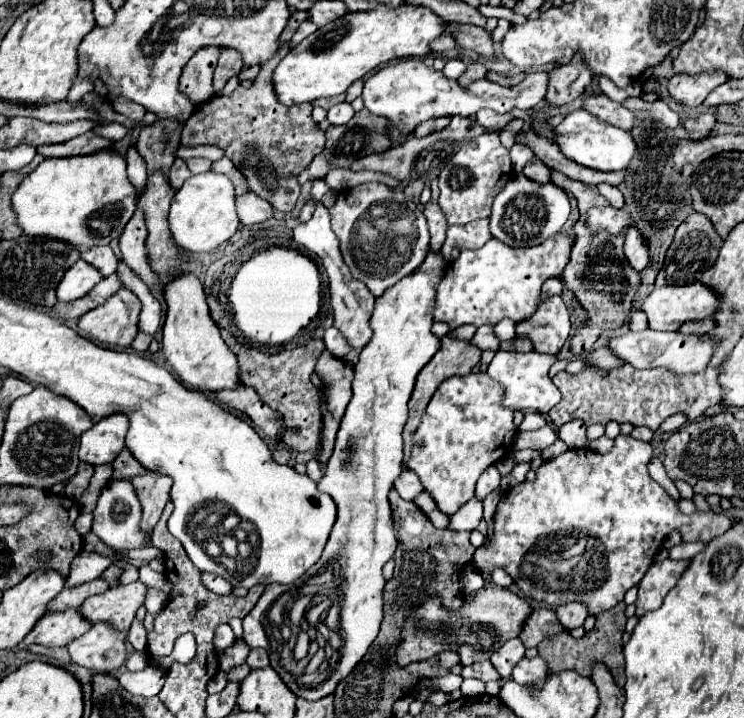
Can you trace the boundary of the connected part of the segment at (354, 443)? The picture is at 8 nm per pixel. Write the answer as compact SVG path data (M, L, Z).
M429 253L425 263L411 273L409 277L401 279L397 285L393 285L391 289L385 291L383 297L379 297L375 301L375 311L371 317L371 327L373 327L373 339L369 341L369 345L361 351L359 361L355 365L355 379L353 379L353 397L345 409L345 415L341 419L339 431L337 431L337 441L335 441L335 451L325 467L325 475L321 477L321 481L317 483L317 487L325 493L331 495L331 499L337 505L337 521L333 525L333 531L329 535L329 541L325 545L325 551L319 559L319 573L329 569L329 567L339 567L341 569L341 587L339 591L341 595L341 611L339 611L339 627L341 627L341 639L343 639L343 647L341 647L341 659L339 665L335 669L335 673L323 681L321 685L317 685L315 689L307 689L295 683L295 679L291 677L291 673L285 667L279 667L279 645L273 647L273 643L267 639L265 635L265 627L263 627L263 619L267 609L279 599L279 593L283 593L281 585L267 585L261 599L257 601L257 605L249 611L249 615L243 619L243 641L249 647L263 647L269 653L271 659L271 667L281 675L281 679L285 681L285 685L301 699L307 701L317 701L321 697L327 697L335 691L337 683L341 679L345 679L355 665L363 659L363 655L367 653L369 645L373 643L373 639L379 633L379 625L381 625L381 613L383 613L383 587L385 587L385 579L381 573L381 567L393 557L395 549L397 549L397 539L393 533L393 519L391 519L391 507L389 507L389 491L393 487L393 481L399 477L401 473L401 461L403 461L403 427L407 421L407 401L411 397L413 385L415 385L415 377L417 373L423 369L423 365L427 365L427 361L437 353L441 341L431 333L431 325L433 325L433 301L435 301L435 289L443 277L443 267L447 263L443 261L441 253Z

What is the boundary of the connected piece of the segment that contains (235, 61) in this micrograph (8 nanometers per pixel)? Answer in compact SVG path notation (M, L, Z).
M221 47L221 55L215 67L215 77L213 77L213 87L215 91L221 91L225 83L235 77L241 71L241 53L229 47Z

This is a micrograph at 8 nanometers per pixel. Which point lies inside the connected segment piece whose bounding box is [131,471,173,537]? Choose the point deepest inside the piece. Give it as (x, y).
(153, 490)

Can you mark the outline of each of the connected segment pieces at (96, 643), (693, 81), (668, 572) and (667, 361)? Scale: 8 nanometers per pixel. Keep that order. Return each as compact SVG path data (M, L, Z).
M93 625L85 635L67 645L69 657L97 673L117 671L127 659L127 631L115 631L111 625Z
M701 73L701 75L673 75L667 83L671 99L681 105L697 107L715 87L727 81L725 73Z
M673 559L653 563L653 567L647 571L643 581L639 583L635 615L641 617L643 613L657 609L663 603L669 589L675 587L677 579L687 569L687 565L689 565L689 561L673 561Z
M645 329L641 333L619 333L615 337L611 337L607 341L607 349L619 357L621 361L629 363L635 369L653 369L653 367L667 367L671 371L675 371L677 375L687 375L687 373L701 373L705 371L713 349L717 345L713 341L709 341L707 337L695 337L695 335L683 335L679 331L671 331L671 333L661 333L661 331L653 331L653 329Z

